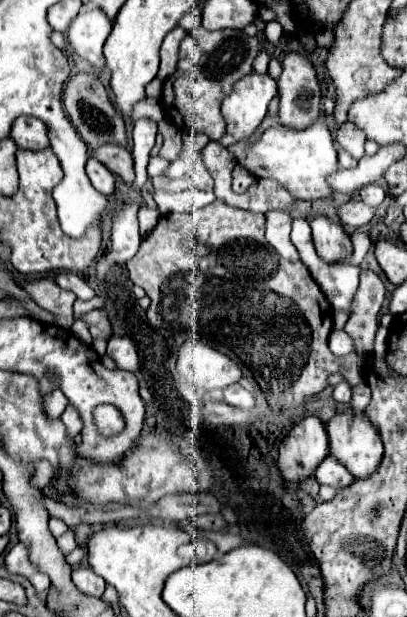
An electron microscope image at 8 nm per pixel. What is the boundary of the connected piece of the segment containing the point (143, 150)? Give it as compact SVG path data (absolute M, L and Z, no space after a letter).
M138 119L134 123L134 147L132 147L132 155L134 155L134 169L136 169L136 179L132 183L132 191L140 193L140 189L144 187L148 175L146 175L146 165L148 165L148 157L150 157L150 149L154 147L154 137L158 133L158 123L152 119Z

